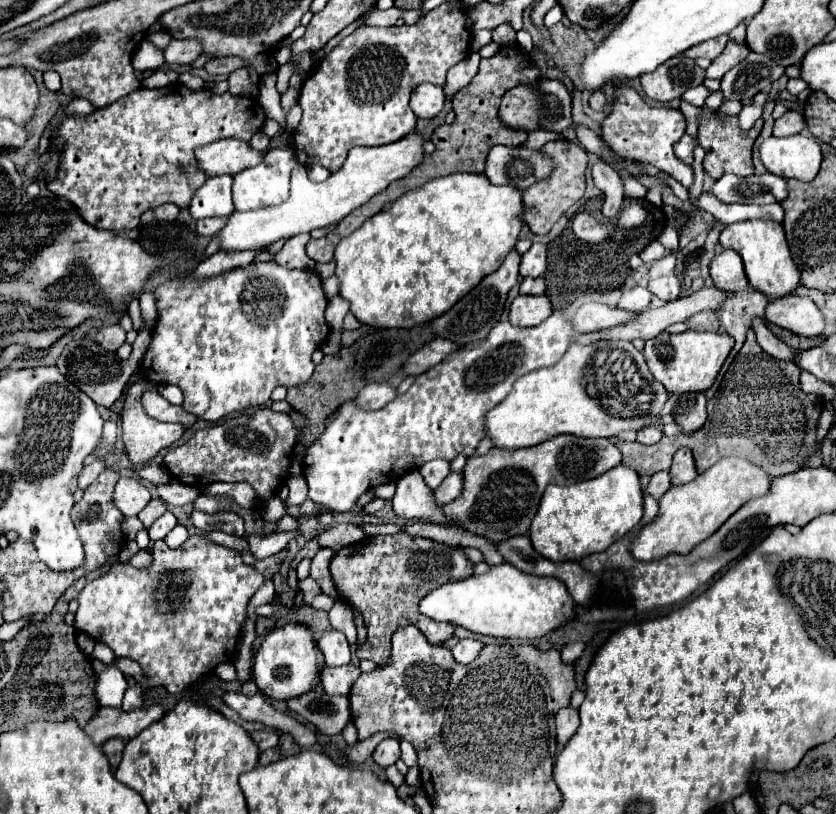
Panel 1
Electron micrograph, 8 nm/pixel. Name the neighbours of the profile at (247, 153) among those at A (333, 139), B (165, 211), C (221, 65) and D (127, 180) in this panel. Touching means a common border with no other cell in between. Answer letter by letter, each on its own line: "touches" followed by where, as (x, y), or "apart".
A: apart
B: apart
C: apart
D: touches (210, 143)

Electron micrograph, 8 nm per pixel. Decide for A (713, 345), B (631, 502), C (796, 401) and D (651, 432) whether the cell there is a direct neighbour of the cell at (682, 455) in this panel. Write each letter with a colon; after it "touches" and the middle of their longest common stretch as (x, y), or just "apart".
A: apart
B: apart
C: touches (693, 456)
D: apart

